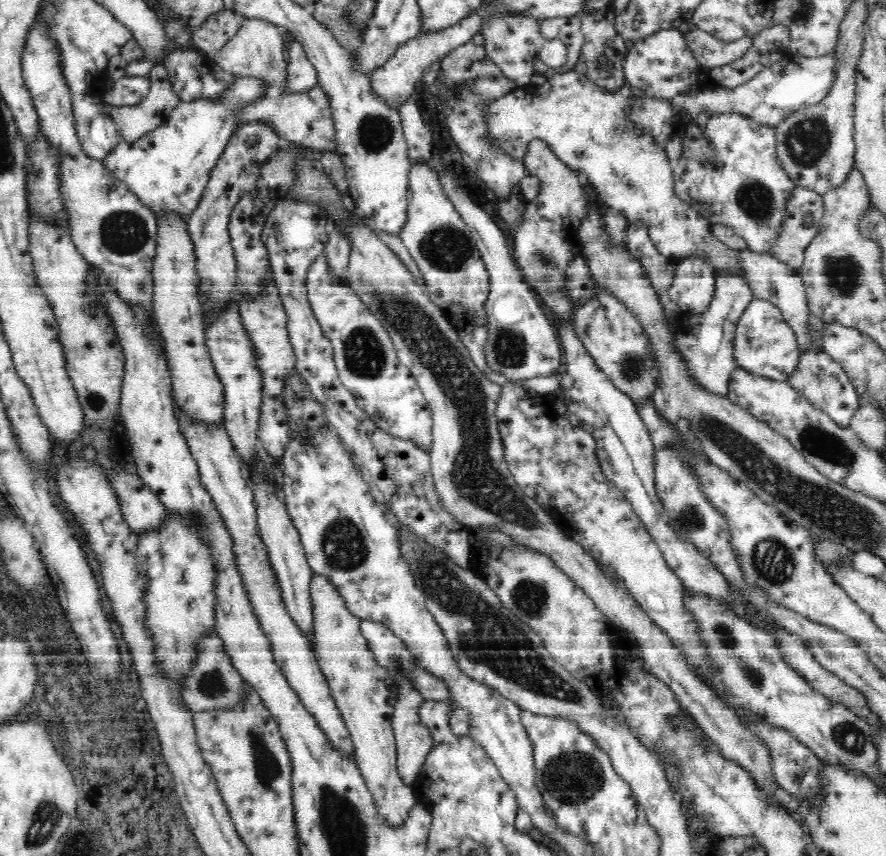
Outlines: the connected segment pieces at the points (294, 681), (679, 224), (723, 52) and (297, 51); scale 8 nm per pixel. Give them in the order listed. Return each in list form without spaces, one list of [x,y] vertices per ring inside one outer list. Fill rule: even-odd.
[[[175,406],[175,415],[176,421],[179,422],[179,429],[183,432],[190,453],[200,470],[202,485],[211,496],[224,525],[228,527],[230,537],[232,537],[237,572],[239,572],[241,584],[248,595],[248,601],[252,603],[252,610],[258,618],[257,622],[271,646],[273,661],[282,671],[289,686],[298,695],[306,710],[314,716],[332,747],[336,751],[340,751],[344,757],[354,760],[355,749],[350,738],[350,731],[344,724],[328,681],[317,663],[317,656],[312,651],[310,639],[300,630],[300,626],[296,625],[283,602],[283,594],[280,592],[280,585],[270,562],[267,546],[259,534],[257,509],[254,507],[254,492],[250,488],[242,459],[238,457],[223,426],[218,426],[218,428],[210,426],[210,432],[207,432],[205,426],[195,424],[177,406]]]
[[[574,70],[556,74],[547,79],[543,85],[528,83],[523,87],[516,86],[511,93],[490,101],[484,110],[486,118],[484,133],[487,133],[488,141],[503,150],[511,160],[516,161],[523,160],[528,150],[528,142],[536,140],[545,142],[557,160],[563,162],[568,169],[588,176],[602,204],[608,204],[608,207],[622,211],[626,218],[630,218],[628,221],[630,223],[640,221],[648,223],[648,236],[660,254],[674,261],[699,256],[703,262],[711,266],[715,277],[716,274],[724,274],[724,270],[737,269],[740,278],[748,282],[747,286],[751,288],[754,298],[770,301],[781,310],[784,320],[796,335],[800,350],[819,349],[819,343],[814,342],[814,337],[808,329],[811,312],[801,277],[770,253],[734,250],[715,237],[711,230],[711,222],[676,196],[673,189],[673,170],[670,168],[664,147],[657,146],[655,140],[648,134],[640,133],[640,130],[636,130],[636,126],[628,122],[630,103],[629,94],[625,89],[616,92],[601,90],[593,82],[589,82],[588,77]]]
[[[692,21],[680,24],[676,31],[684,35],[687,46],[704,69],[735,62],[751,48],[747,41],[743,40],[718,40],[708,32],[700,30]]]
[[[295,37],[288,38],[288,40],[284,43],[284,46],[288,46],[286,51],[288,85],[282,95],[310,91],[317,85],[318,73],[308,60],[303,44],[298,43]]]

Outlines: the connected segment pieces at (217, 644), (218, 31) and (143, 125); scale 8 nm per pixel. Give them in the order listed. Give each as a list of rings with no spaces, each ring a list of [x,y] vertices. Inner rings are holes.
[[[212,630],[204,636],[198,646],[199,654],[196,654],[195,666],[192,666],[191,674],[184,678],[184,701],[192,712],[208,711],[210,709],[227,709],[243,701],[244,678],[233,667],[228,653],[223,646],[223,640]]]
[[[234,11],[210,16],[202,25],[192,28],[192,46],[203,53],[219,52],[238,32],[243,19]]]
[[[155,65],[146,76],[151,80],[151,87],[138,104],[128,106],[103,104],[103,112],[106,112],[115,121],[122,140],[126,142],[136,142],[136,139],[142,138],[148,131],[159,127],[181,101],[173,89],[167,70],[163,65]]]

